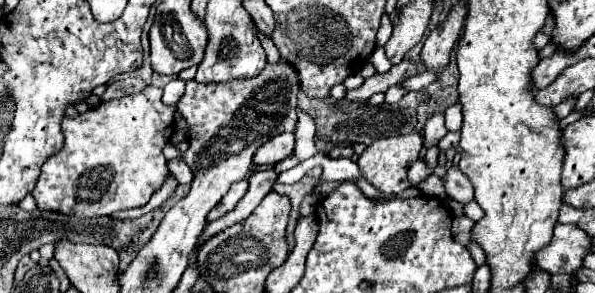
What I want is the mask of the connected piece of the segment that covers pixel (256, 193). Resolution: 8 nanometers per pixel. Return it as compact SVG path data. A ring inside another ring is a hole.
M259 172L259 174L253 174L253 178L249 180L247 194L239 200L239 204L235 206L235 210L233 210L231 214L225 214L223 218L211 222L211 224L203 230L203 234L199 236L199 244L205 242L207 238L215 236L217 232L221 232L221 230L225 230L225 228L229 228L229 226L245 220L245 218L261 204L261 200L265 198L265 194L269 194L271 186L275 184L275 178L277 178L275 172Z

